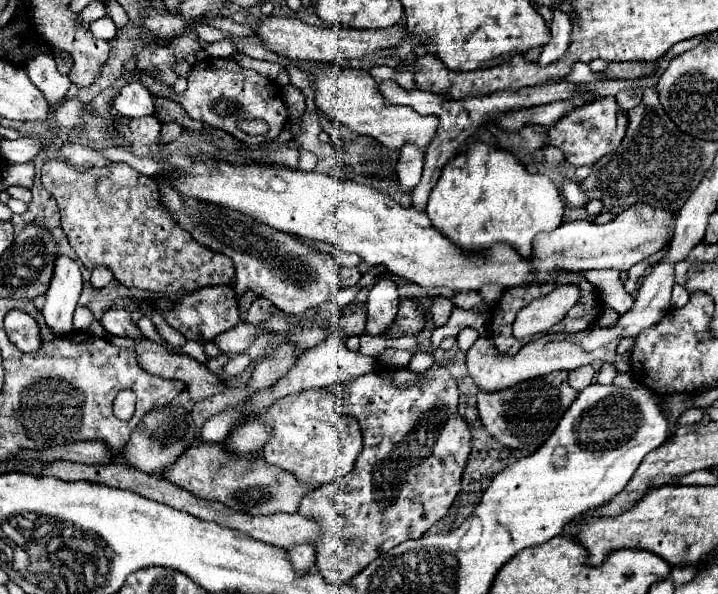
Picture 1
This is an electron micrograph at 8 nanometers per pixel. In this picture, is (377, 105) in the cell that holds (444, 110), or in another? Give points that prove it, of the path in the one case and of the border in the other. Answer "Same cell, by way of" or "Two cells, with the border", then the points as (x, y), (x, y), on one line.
Two cells, with the border (379, 84), (380, 93), (390, 103), (412, 107), (412, 109), (419, 111), (422, 115), (435, 115), (439, 119), (436, 135), (434, 135), (426, 149)

